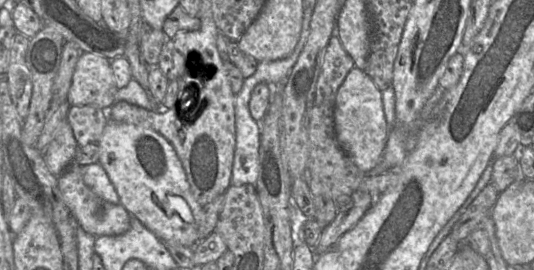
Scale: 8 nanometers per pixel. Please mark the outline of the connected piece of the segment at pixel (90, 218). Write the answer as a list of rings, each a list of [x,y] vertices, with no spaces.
[[[75,161],[58,176],[58,187],[73,219],[85,232],[96,237],[121,235],[131,226],[131,214],[121,205],[113,204],[97,196],[83,180],[82,166]]]

